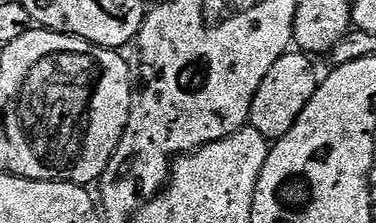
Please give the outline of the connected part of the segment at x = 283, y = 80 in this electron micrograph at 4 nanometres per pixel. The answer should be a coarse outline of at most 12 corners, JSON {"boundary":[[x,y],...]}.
{"boundary":[[282,54],[255,90],[249,124],[285,137],[323,76],[314,57]]}

